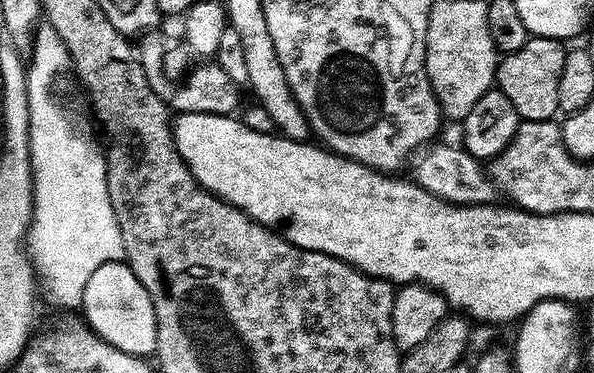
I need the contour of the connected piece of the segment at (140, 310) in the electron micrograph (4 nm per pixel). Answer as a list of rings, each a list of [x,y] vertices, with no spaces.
[[[126,262],[115,263],[109,267],[96,269],[88,277],[88,285],[80,300],[80,307],[86,310],[84,322],[90,330],[96,332],[104,341],[126,354],[150,357],[154,355],[156,345],[156,325],[152,297],[144,285],[132,273]]]

